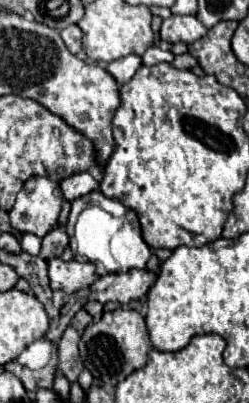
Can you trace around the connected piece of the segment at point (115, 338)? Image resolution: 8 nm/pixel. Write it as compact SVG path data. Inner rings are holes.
M116 308L112 312L104 312L104 316L90 324L80 338L80 358L84 366L92 372L94 378L116 384L134 370L142 368L148 362L148 350L152 348L146 320L136 310Z

